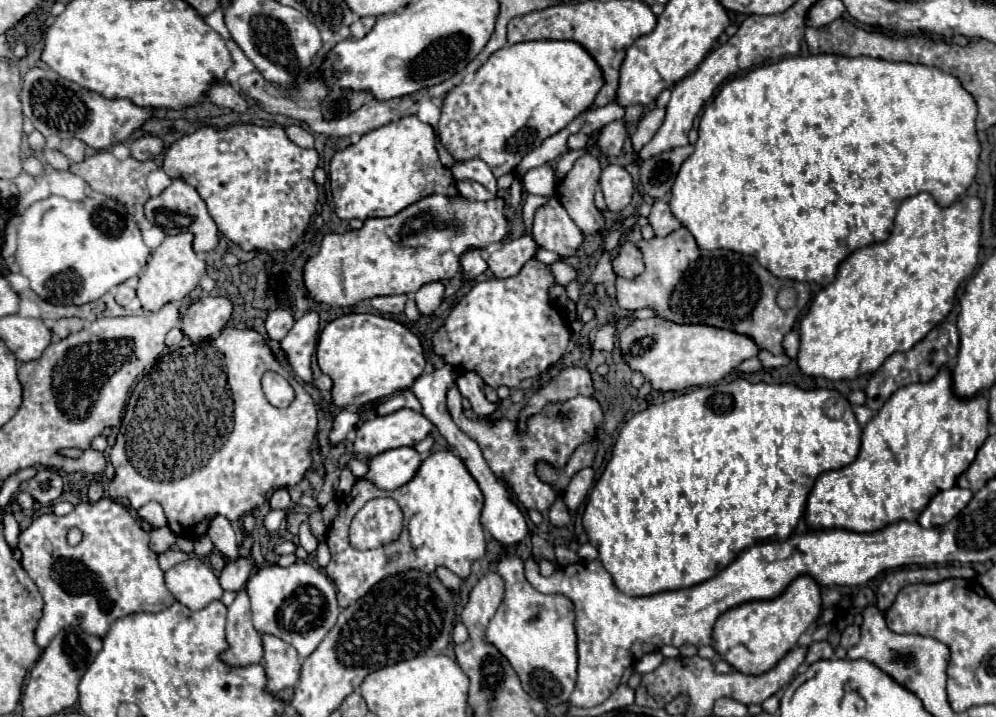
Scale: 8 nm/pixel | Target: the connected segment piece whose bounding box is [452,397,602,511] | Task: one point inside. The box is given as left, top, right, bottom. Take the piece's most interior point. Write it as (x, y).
(552, 435)

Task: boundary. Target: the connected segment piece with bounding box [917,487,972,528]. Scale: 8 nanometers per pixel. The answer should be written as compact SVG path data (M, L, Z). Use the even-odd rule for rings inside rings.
M952 487L948 491L940 491L922 511L917 521L924 528L946 525L968 505L970 499L972 499L970 489Z

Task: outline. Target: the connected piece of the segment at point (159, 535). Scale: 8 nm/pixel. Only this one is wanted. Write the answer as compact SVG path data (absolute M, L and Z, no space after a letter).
M164 527L164 529L148 529L148 533L150 533L150 549L154 553L164 553L176 543L176 535L168 527Z

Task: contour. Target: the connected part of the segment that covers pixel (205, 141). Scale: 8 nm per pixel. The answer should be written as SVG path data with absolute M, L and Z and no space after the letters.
M232 125L228 129L202 127L182 139L174 141L166 149L164 165L168 177L184 179L204 199L210 217L216 221L218 231L244 251L284 251L290 249L314 215L318 203L318 187L314 181L314 169L318 167L316 149L302 149L292 143L284 127L270 125Z

